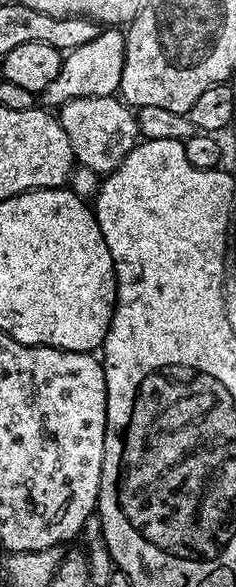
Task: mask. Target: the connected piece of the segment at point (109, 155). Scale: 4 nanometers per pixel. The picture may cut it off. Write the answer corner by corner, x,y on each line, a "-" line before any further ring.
116,95
66,101
58,109
58,118
66,137
70,137
73,160
79,166
94,169
102,177
118,169
141,138
137,112

